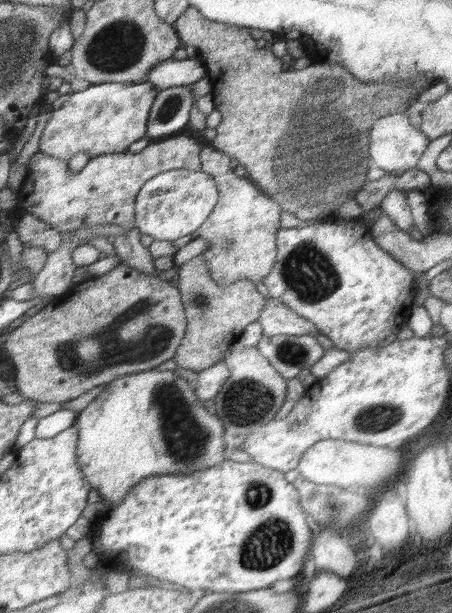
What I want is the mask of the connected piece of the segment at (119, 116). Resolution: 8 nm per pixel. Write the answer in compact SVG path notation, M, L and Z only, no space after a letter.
M109 82L75 92L49 120L45 134L41 136L39 152L53 158L63 158L67 162L71 162L73 156L83 150L89 150L91 156L125 154L131 144L141 138L149 138L149 120L159 94L161 92L151 82Z

